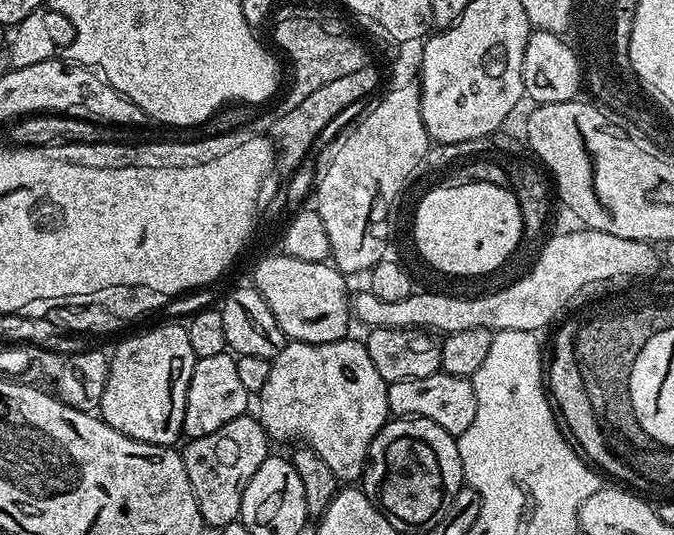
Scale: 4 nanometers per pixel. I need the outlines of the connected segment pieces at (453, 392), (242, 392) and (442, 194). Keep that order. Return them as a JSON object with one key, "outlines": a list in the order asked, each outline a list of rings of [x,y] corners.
{"outlines":[[[[443,370],[436,371],[428,377],[406,378],[405,380],[394,381],[388,386],[388,410],[393,417],[420,417],[429,419],[430,422],[442,426],[443,430],[450,435],[459,437],[466,430],[470,430],[470,422],[474,422],[476,413],[476,399],[474,398],[474,386],[471,379],[466,376],[455,376]]],[[[225,351],[197,359],[195,370],[192,371],[191,384],[188,387],[186,410],[183,414],[182,434],[187,439],[212,434],[228,421],[236,419],[247,411],[250,394],[239,379],[236,361],[233,355]]],[[[476,180],[473,184],[452,184],[449,188],[432,188],[421,198],[412,232],[416,235],[417,250],[430,267],[448,276],[484,276],[511,258],[512,251],[522,244],[524,227],[514,194],[500,184],[487,184],[484,180]]]]}

